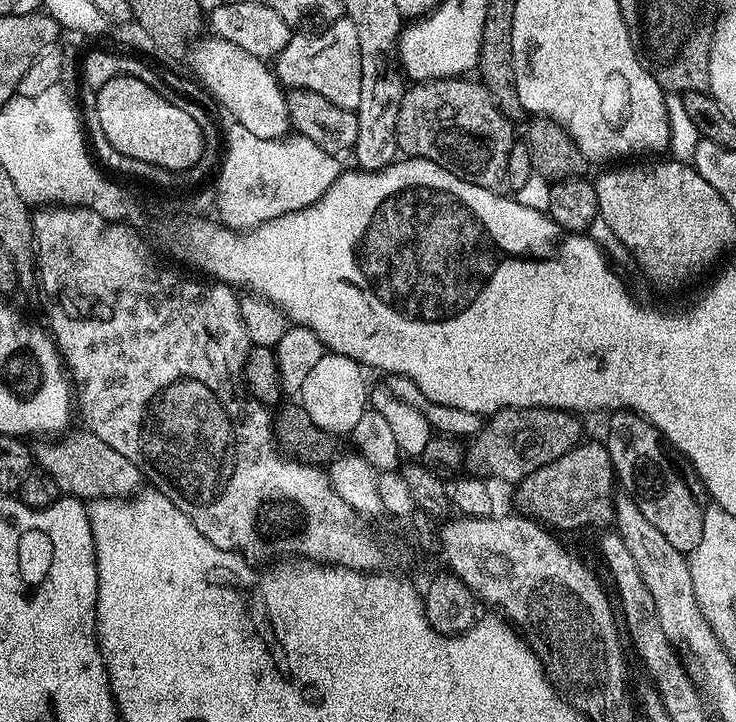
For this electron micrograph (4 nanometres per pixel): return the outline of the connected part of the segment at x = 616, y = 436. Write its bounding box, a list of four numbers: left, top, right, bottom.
[606,410,706,554]

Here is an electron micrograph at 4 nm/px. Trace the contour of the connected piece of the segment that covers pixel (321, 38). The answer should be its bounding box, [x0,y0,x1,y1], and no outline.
[274,18,362,109]

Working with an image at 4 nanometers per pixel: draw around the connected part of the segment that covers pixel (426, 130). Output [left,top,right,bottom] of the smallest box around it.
[396,78,514,190]

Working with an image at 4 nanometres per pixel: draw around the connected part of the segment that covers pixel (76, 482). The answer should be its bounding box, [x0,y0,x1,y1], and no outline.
[34,430,142,502]

